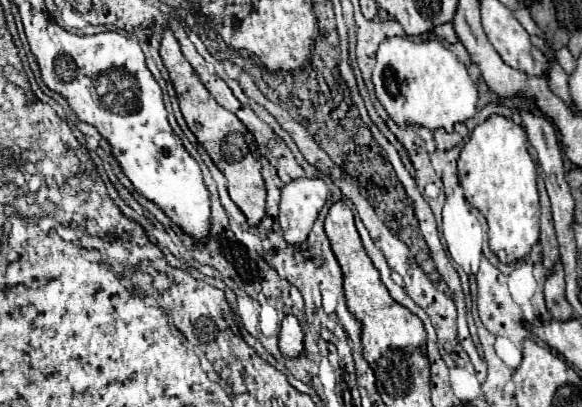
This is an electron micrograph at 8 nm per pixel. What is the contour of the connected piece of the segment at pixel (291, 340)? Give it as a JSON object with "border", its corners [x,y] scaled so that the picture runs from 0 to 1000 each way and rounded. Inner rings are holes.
{"border":[[[493,774],[483,794],[483,813],[479,813],[479,857],[490,877],[503,882],[521,862],[521,833],[524,818],[517,808],[517,794],[510,789],[507,774]]]}

